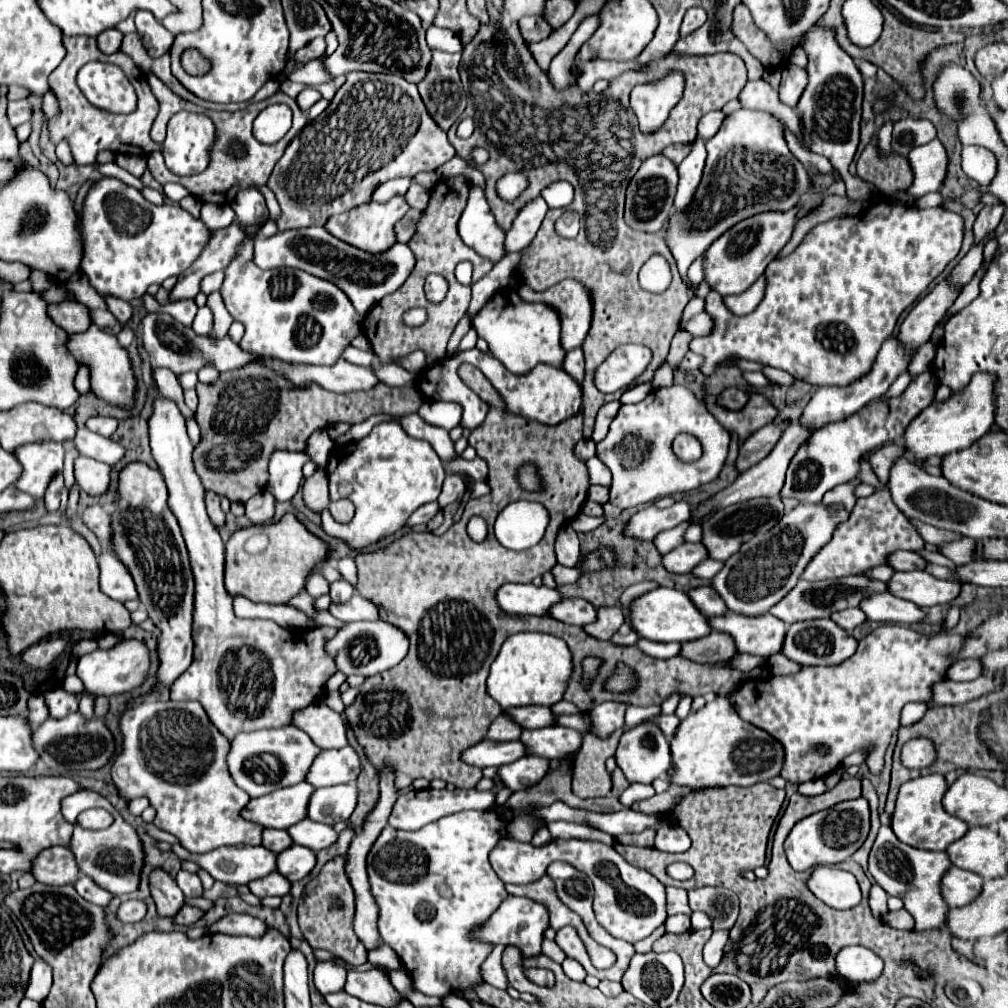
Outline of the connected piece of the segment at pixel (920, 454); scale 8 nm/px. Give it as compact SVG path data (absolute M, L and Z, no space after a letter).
M979 372L959 394L951 394L949 400L927 406L927 410L923 410L923 414L919 414L915 422L909 424L905 432L905 448L917 460L925 460L927 456L945 456L949 452L969 448L983 434L987 434L993 424L995 424L995 374Z

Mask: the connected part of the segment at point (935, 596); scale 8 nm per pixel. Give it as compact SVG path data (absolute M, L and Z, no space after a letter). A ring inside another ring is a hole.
M913 570L913 572L895 572L887 582L887 588L897 598L915 602L917 606L935 606L947 604L957 598L961 586L951 580L937 580L927 572Z

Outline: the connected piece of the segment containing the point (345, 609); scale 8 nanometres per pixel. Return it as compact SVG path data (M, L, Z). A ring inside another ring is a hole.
M357 592L345 602L345 604L335 604L331 602L329 606L329 612L341 620L341 622L353 622L353 620L379 620L379 614L377 614L377 608L361 598Z

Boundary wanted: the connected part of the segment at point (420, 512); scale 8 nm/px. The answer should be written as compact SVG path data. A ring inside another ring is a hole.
M431 502L431 504L425 504L425 506L421 506L421 508L417 508L411 516L409 516L409 520L407 520L407 528L413 528L413 526L417 526L417 524L427 524L435 514L437 514L437 510L439 510L439 504L437 502Z

